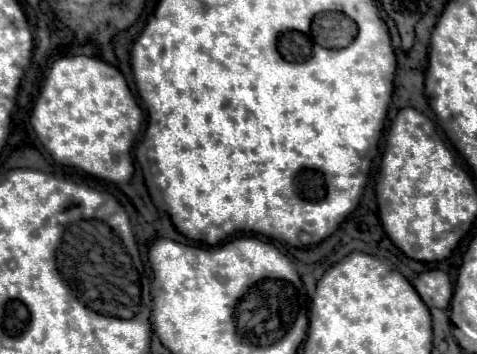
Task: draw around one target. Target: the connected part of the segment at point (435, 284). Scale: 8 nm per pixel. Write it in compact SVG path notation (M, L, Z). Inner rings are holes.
M442 270L422 272L412 284L418 290L420 298L426 302L426 306L440 308L440 310L448 308L452 298L452 282L446 272Z

